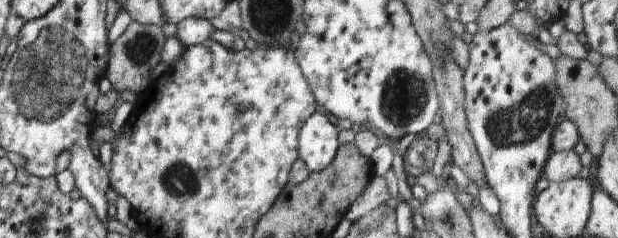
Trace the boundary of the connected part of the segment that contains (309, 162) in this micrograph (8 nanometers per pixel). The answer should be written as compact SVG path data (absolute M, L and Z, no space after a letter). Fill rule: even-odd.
M315 110L300 129L298 157L311 172L320 172L333 161L339 147L336 126L329 122L325 113Z

